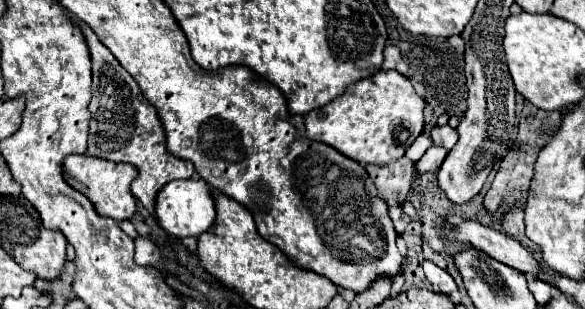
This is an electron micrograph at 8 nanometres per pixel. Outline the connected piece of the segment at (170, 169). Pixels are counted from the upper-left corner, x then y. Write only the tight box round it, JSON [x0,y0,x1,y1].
[76,21,194,215]

